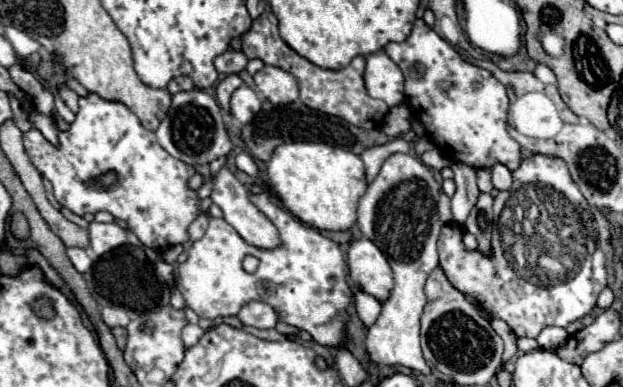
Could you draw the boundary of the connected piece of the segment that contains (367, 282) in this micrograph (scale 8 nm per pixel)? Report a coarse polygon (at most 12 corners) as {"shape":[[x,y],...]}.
{"shape":[[353,239],[347,251],[355,291],[381,303],[393,273],[373,241]]}

